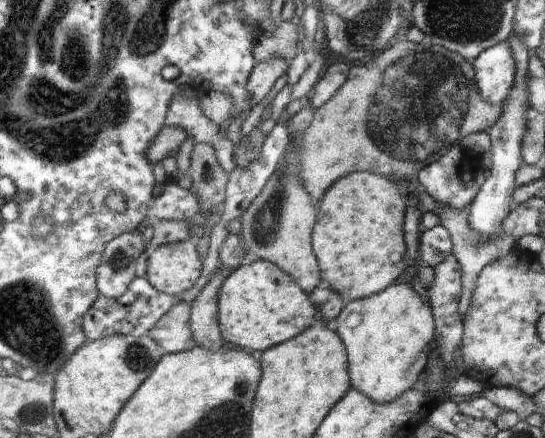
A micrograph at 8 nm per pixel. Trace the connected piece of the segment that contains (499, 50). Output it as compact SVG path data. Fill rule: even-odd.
M507 41L485 49L471 62L480 95L485 102L501 105L514 84L516 64Z

